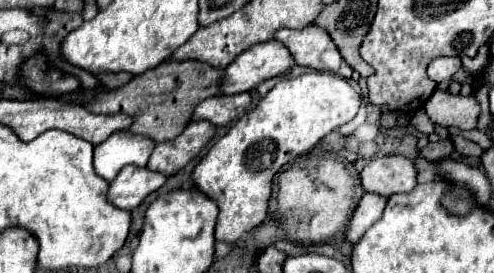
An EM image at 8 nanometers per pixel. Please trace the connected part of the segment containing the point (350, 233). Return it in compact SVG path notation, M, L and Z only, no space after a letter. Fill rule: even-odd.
M365 193L351 215L351 221L345 231L345 241L357 243L363 237L363 233L381 217L385 203L387 203L385 197L375 195L375 193Z

